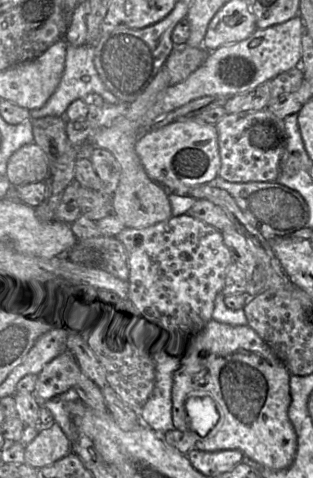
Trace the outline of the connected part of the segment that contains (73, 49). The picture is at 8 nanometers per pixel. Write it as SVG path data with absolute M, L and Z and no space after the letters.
M84 44L82 46L67 46L65 67L61 81L50 96L48 101L38 109L30 110L30 120L42 118L45 116L64 117L67 107L77 99L83 99L90 93L96 93L102 96L108 104L117 105L121 101L108 91L102 83L94 65L95 47L94 45Z

